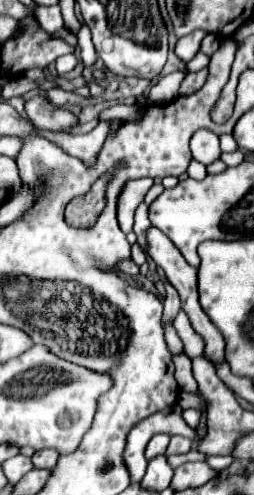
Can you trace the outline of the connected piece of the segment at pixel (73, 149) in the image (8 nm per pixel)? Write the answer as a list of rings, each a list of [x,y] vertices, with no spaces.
[[[108,120],[100,121],[96,129],[92,133],[86,133],[86,135],[70,135],[70,133],[54,133],[54,131],[36,129],[38,137],[56,143],[68,155],[74,155],[74,157],[82,159],[86,165],[94,165],[96,155],[102,147],[104,139],[108,137],[108,131],[110,131],[110,122]]]

